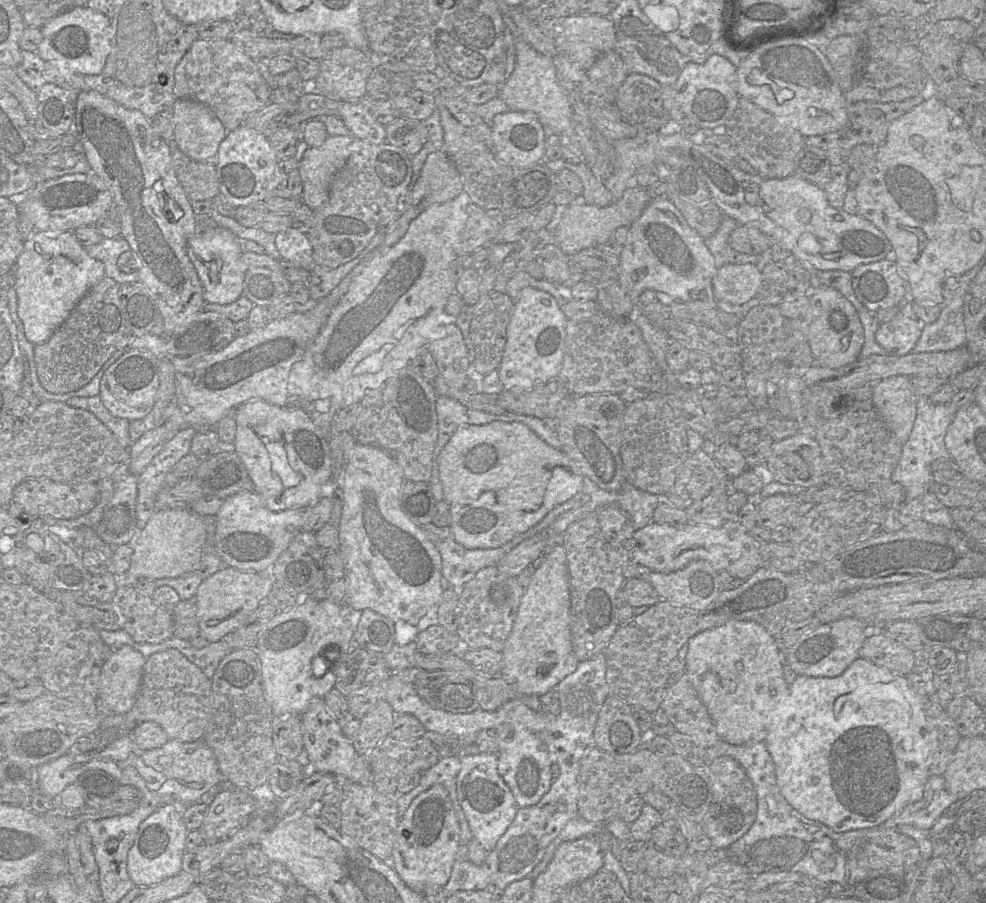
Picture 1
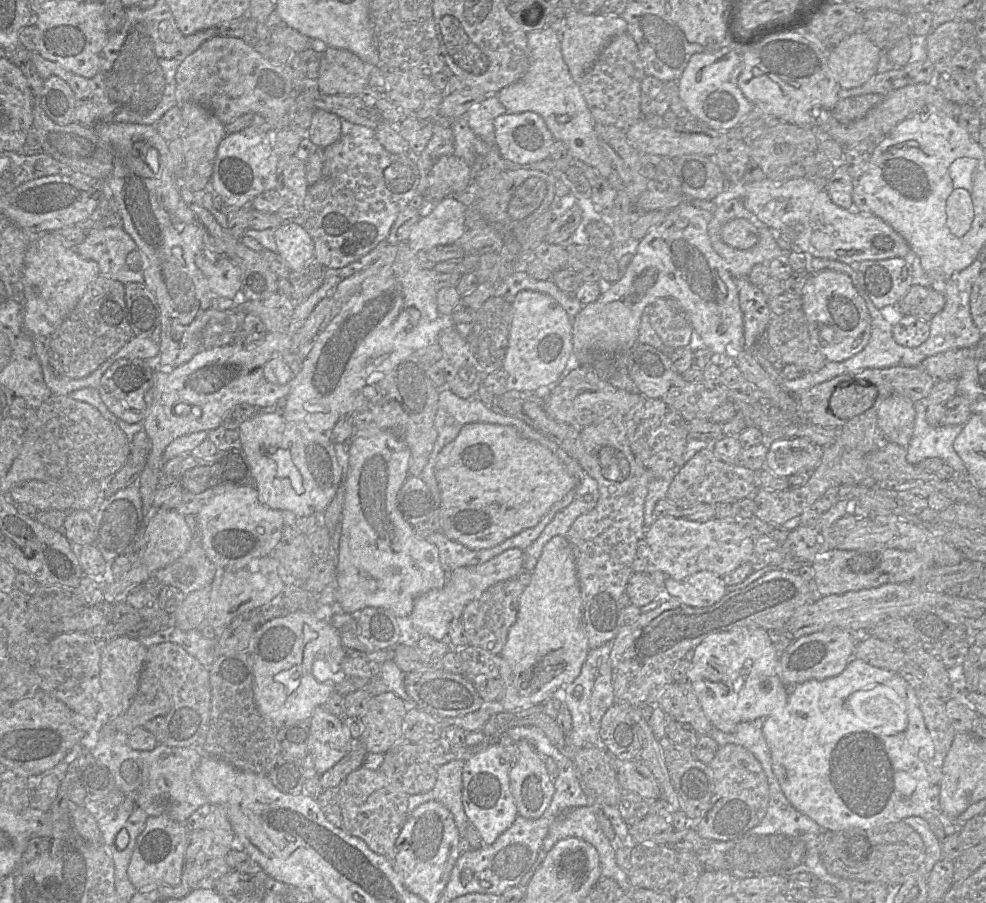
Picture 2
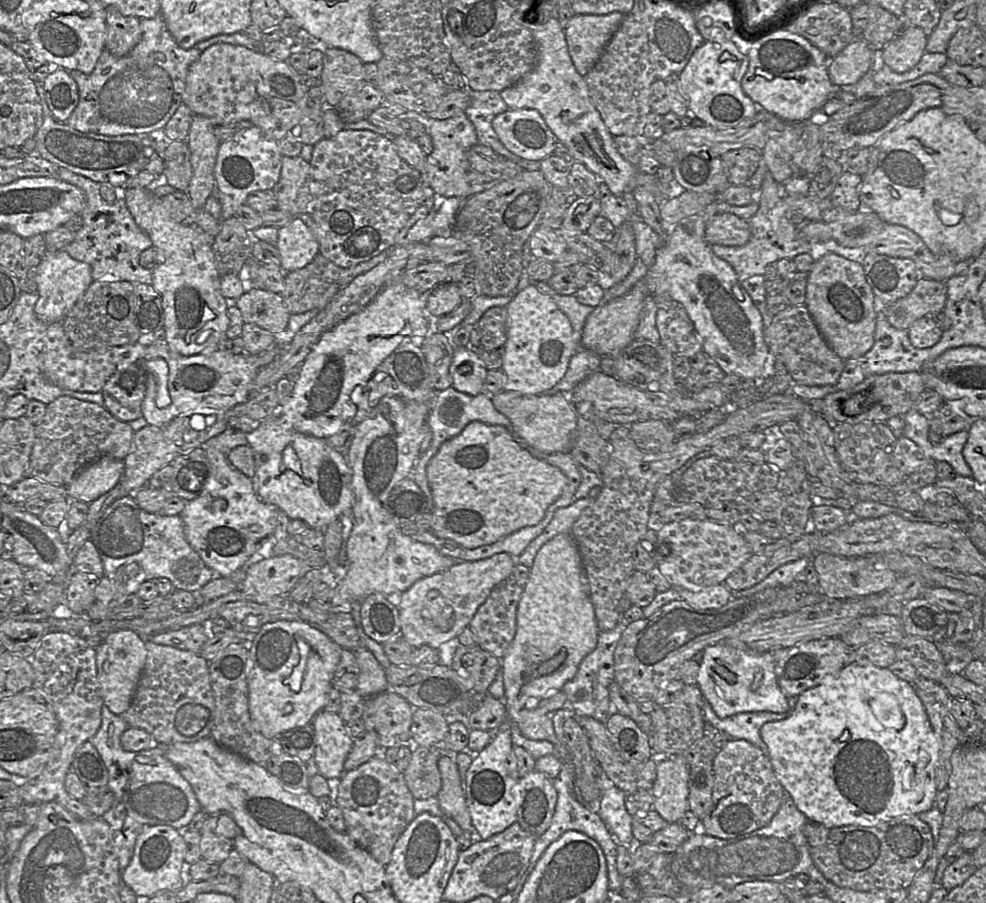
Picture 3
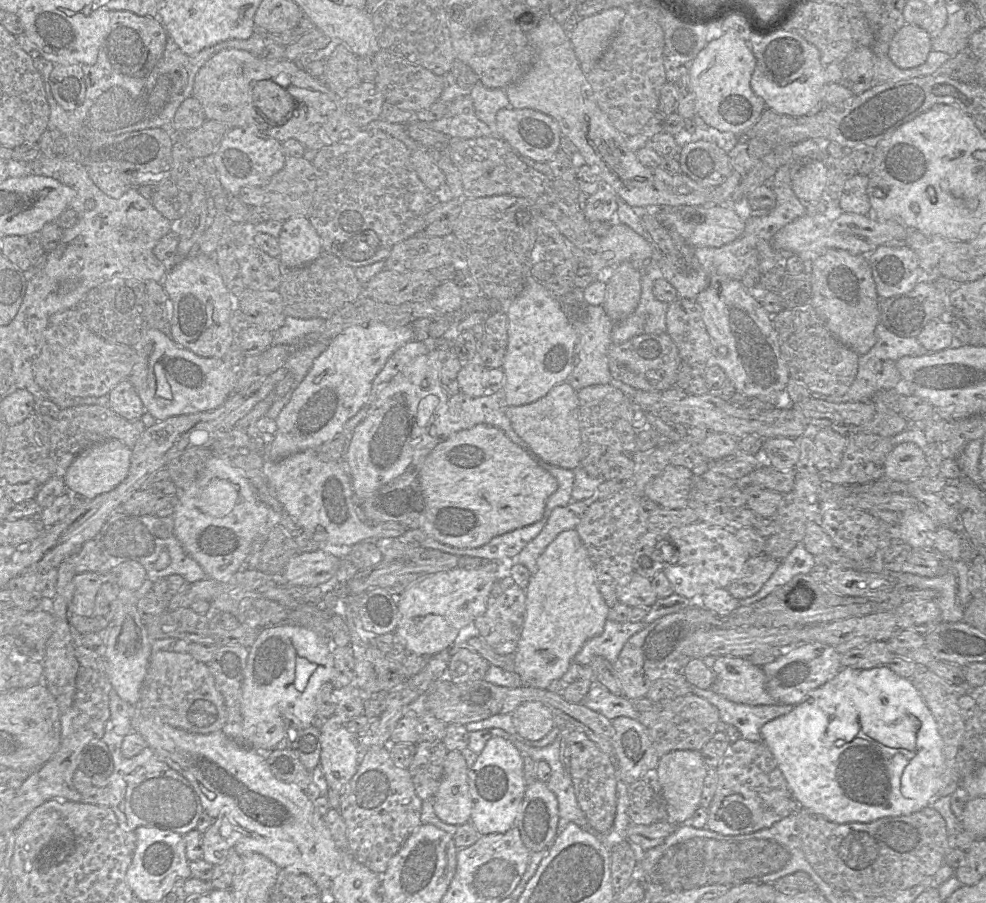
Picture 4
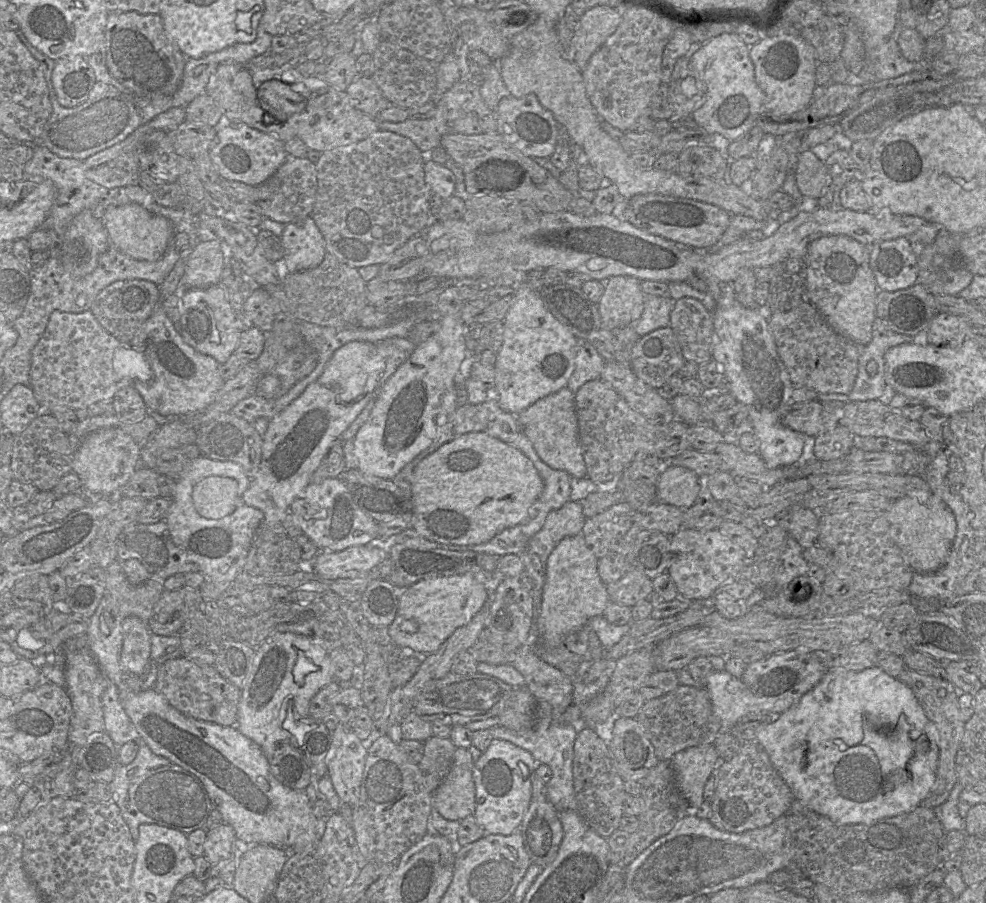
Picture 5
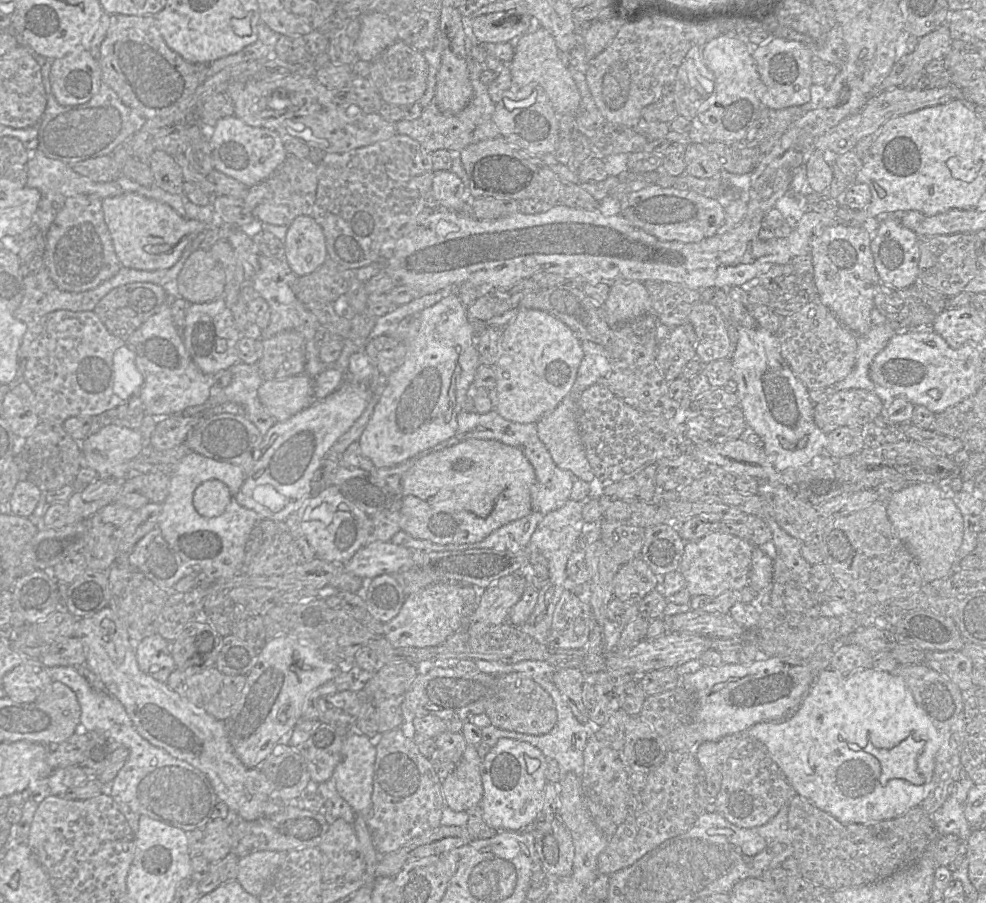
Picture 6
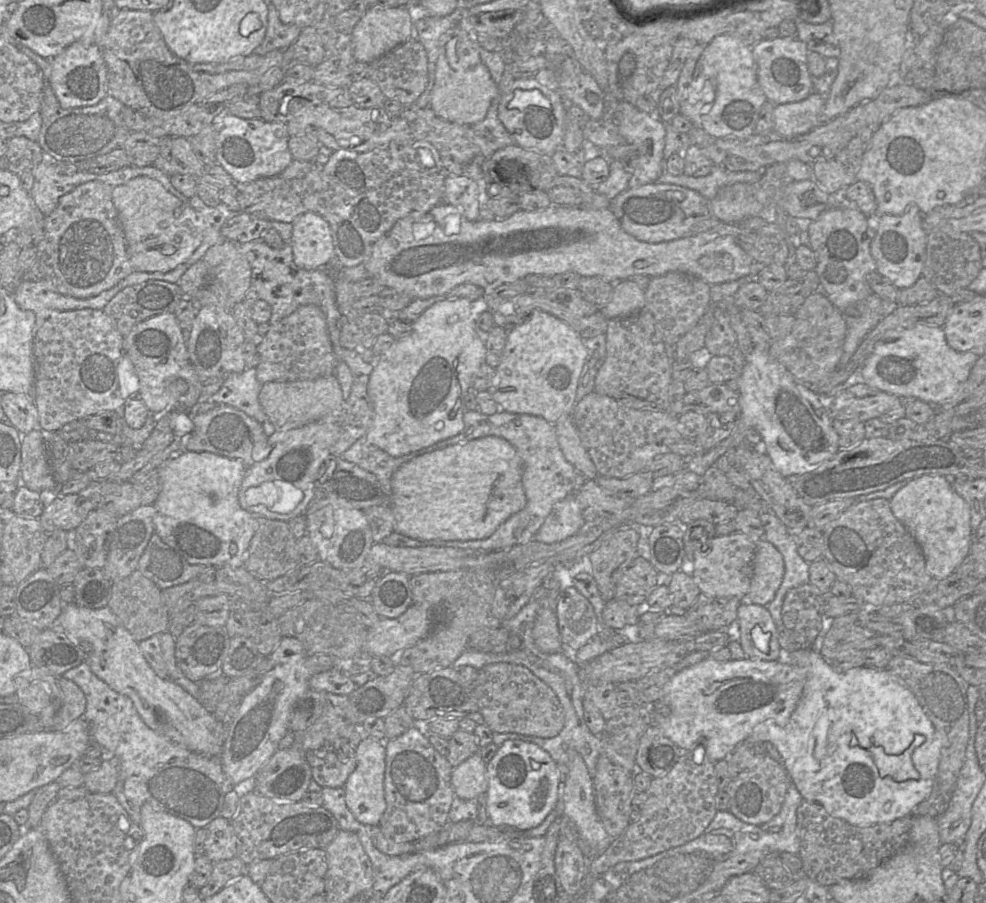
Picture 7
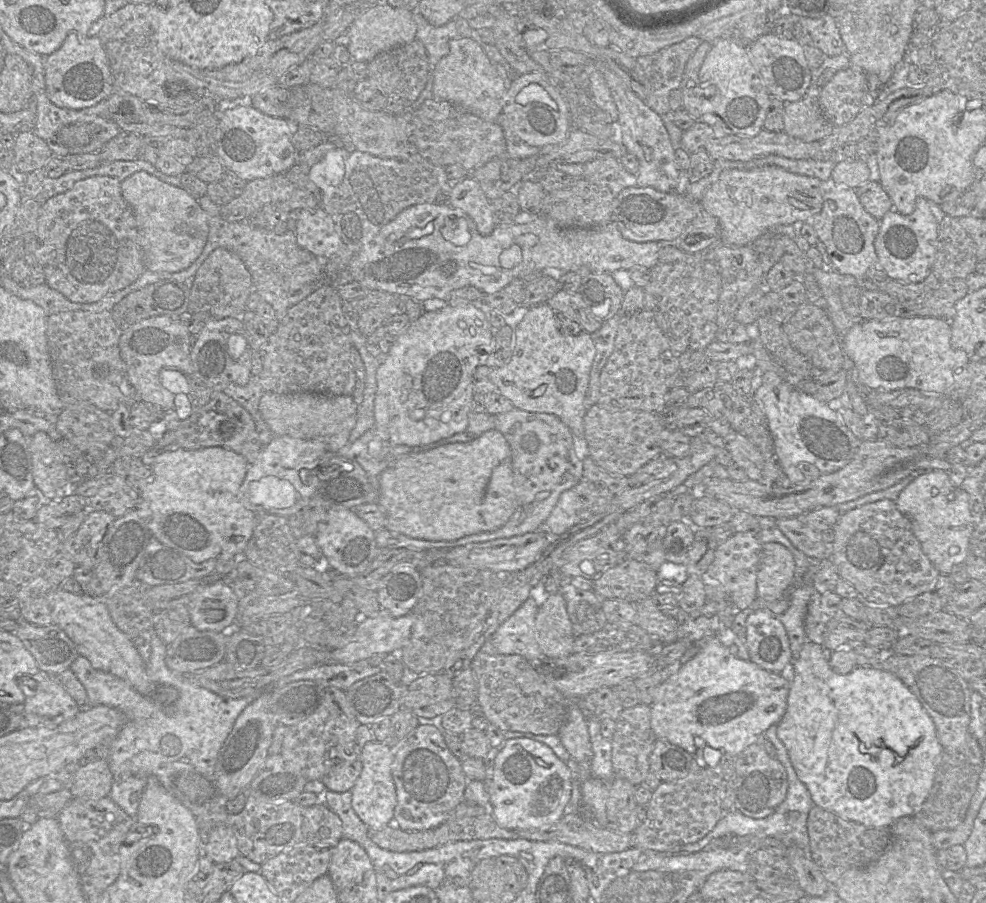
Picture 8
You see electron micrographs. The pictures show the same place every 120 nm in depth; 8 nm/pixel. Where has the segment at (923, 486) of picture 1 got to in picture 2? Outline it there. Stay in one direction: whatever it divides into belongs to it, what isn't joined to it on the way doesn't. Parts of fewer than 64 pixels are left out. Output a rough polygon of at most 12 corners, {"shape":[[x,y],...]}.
{"shape":[[927,399],[915,402],[907,462],[965,465],[953,447],[962,425],[931,426]]}

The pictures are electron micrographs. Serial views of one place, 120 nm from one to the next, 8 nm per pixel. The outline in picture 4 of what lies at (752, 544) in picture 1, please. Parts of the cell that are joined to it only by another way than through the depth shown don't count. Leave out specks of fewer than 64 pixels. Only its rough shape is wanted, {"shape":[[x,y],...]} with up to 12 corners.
{"shape":[[672,528],[677,563],[662,572],[696,601],[742,576],[750,557],[733,529]]}

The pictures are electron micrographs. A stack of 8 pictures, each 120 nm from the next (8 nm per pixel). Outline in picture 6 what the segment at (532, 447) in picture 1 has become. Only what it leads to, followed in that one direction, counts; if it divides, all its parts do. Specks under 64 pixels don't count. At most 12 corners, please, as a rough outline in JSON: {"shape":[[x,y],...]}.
{"shape":[[468,439],[402,476],[400,527],[467,544],[531,512],[517,447]]}

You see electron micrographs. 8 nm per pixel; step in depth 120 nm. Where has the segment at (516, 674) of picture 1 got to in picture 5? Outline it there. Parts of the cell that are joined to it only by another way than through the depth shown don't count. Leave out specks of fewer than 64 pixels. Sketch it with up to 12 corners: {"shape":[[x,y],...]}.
{"shape":[[582,534],[547,559],[535,628],[558,647],[610,602]]}

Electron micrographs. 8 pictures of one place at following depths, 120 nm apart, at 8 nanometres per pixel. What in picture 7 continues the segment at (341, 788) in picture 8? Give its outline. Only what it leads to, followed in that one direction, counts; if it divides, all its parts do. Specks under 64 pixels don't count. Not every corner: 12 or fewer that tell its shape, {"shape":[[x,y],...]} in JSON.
{"shape":[[324,747],[305,759],[312,780],[322,788],[343,787],[356,767]]}

